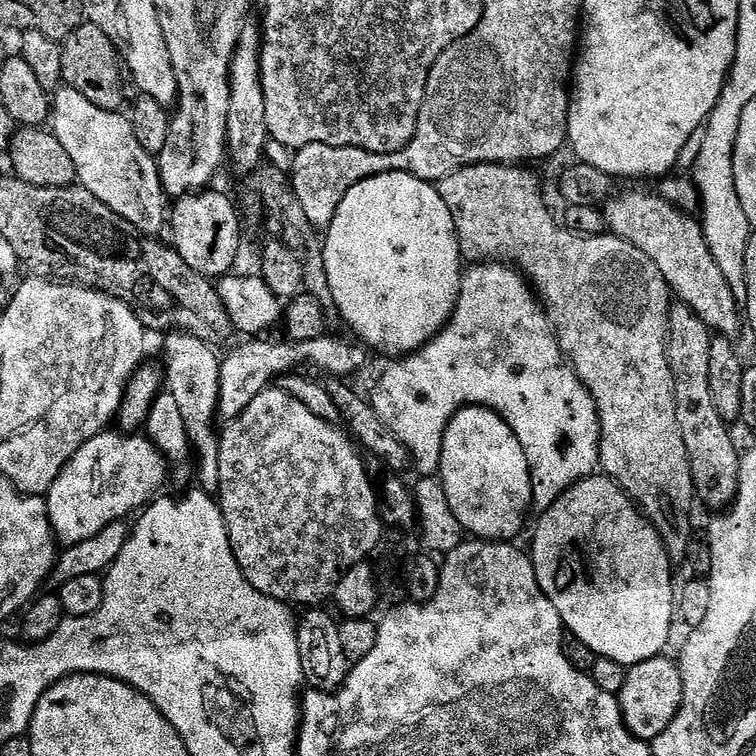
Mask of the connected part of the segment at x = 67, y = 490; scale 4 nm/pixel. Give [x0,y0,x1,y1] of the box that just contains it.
[46,431,169,545]

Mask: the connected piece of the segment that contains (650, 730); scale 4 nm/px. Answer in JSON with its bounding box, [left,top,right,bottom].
[618,654,684,741]

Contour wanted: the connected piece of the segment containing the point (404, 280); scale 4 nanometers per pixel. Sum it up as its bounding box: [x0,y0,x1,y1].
[322,172,462,358]

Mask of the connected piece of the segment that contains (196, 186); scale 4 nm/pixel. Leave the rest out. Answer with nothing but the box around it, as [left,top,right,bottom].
[158,108,228,198]

